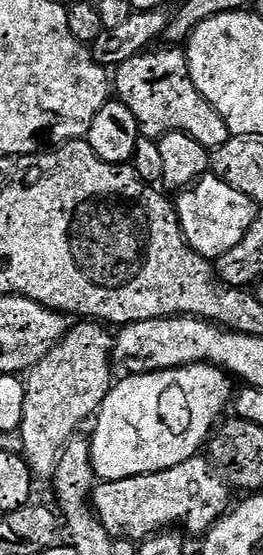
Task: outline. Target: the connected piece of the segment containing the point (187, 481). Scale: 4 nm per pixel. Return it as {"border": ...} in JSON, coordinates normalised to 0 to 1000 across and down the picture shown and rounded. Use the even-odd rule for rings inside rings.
{"border":[[[776,820],[707,827],[707,834],[677,834],[677,841],[369,872],[342,903],[365,908],[361,930],[411,953],[460,953],[456,960],[487,971],[559,969],[669,950],[681,939],[703,939],[738,959],[776,964],[875,917],[867,874]]]}

